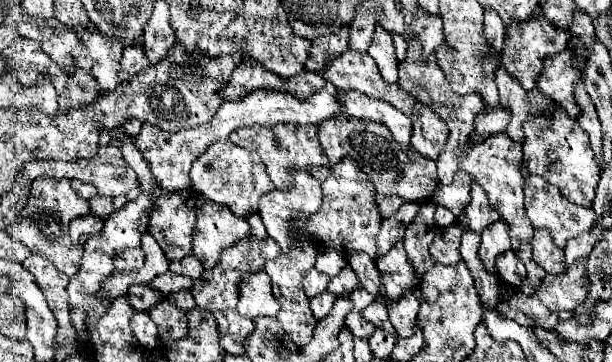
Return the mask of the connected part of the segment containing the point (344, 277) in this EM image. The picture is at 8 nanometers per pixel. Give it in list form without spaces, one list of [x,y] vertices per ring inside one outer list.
[[[345,265],[345,267],[341,269],[341,273],[335,275],[335,277],[329,281],[327,291],[333,293],[333,295],[337,295],[337,297],[341,297],[341,295],[345,295],[349,289],[355,289],[357,285],[359,285],[357,275],[351,271],[351,267]]]

